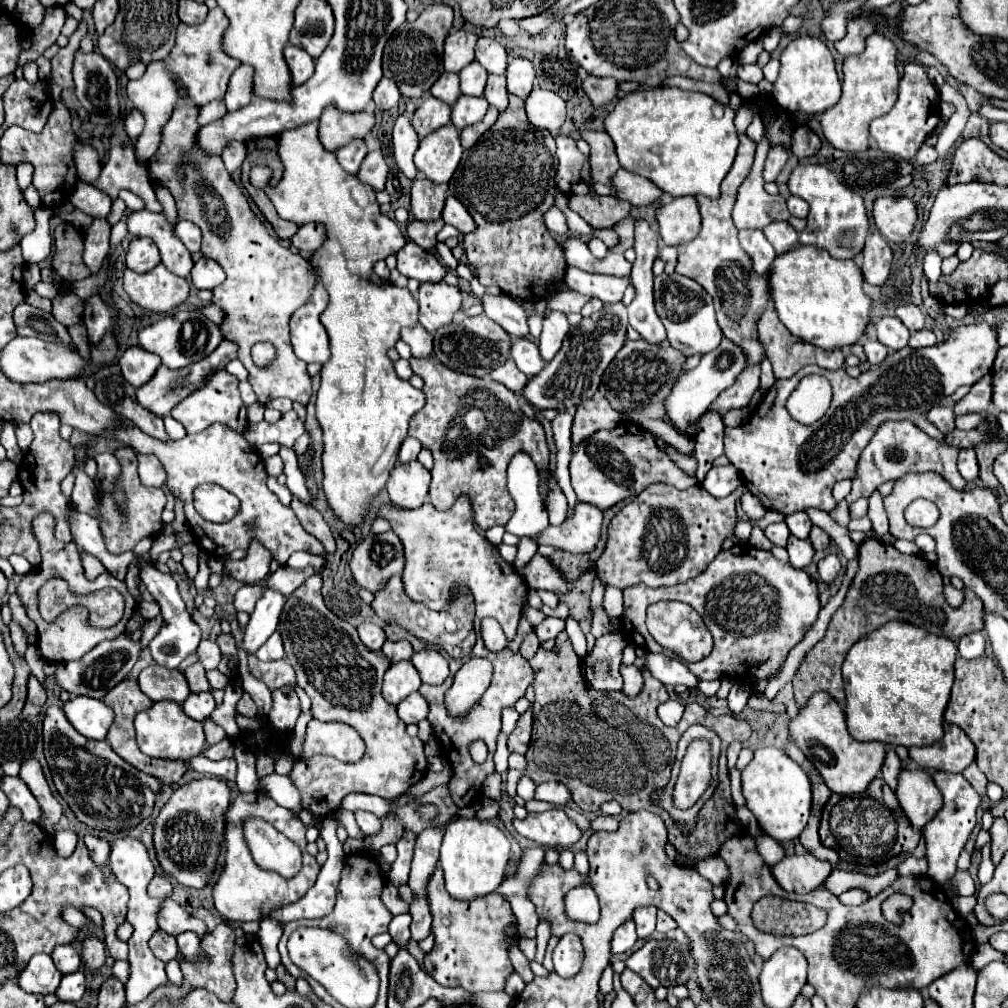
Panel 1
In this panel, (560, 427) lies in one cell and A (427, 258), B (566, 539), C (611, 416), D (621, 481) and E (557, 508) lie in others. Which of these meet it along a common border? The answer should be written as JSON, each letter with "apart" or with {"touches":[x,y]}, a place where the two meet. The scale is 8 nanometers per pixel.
{"A":"apart","B":{"touches":[573,512]},"C":{"touches":[571,429]},"D":{"touches":[569,476]},"E":{"touches":[566,498]}}

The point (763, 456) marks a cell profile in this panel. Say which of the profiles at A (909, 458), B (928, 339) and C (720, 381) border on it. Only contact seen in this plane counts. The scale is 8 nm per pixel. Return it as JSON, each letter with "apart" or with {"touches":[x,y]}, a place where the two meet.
{"A":{"touches":[873,435]},"B":{"touches":[921,347]},"C":"apart"}

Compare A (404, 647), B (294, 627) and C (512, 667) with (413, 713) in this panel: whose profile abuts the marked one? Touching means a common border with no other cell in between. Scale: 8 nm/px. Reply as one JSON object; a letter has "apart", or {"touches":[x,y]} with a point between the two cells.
{"A":"apart","B":{"touches":[399,717]},"C":{"touches":[428,702]}}

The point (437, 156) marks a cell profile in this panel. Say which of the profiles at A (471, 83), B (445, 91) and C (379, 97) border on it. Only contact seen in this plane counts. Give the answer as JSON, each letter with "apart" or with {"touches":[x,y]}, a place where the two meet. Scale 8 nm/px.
{"A":"apart","B":"apart","C":"apart"}

